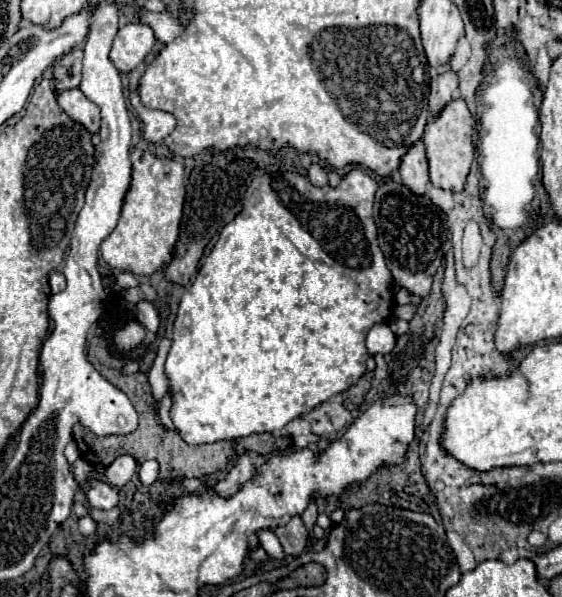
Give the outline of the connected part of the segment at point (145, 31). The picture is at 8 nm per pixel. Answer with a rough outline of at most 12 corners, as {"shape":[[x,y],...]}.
{"shape":[[149,25],[119,29],[111,61],[121,73],[133,71],[155,43]]}

